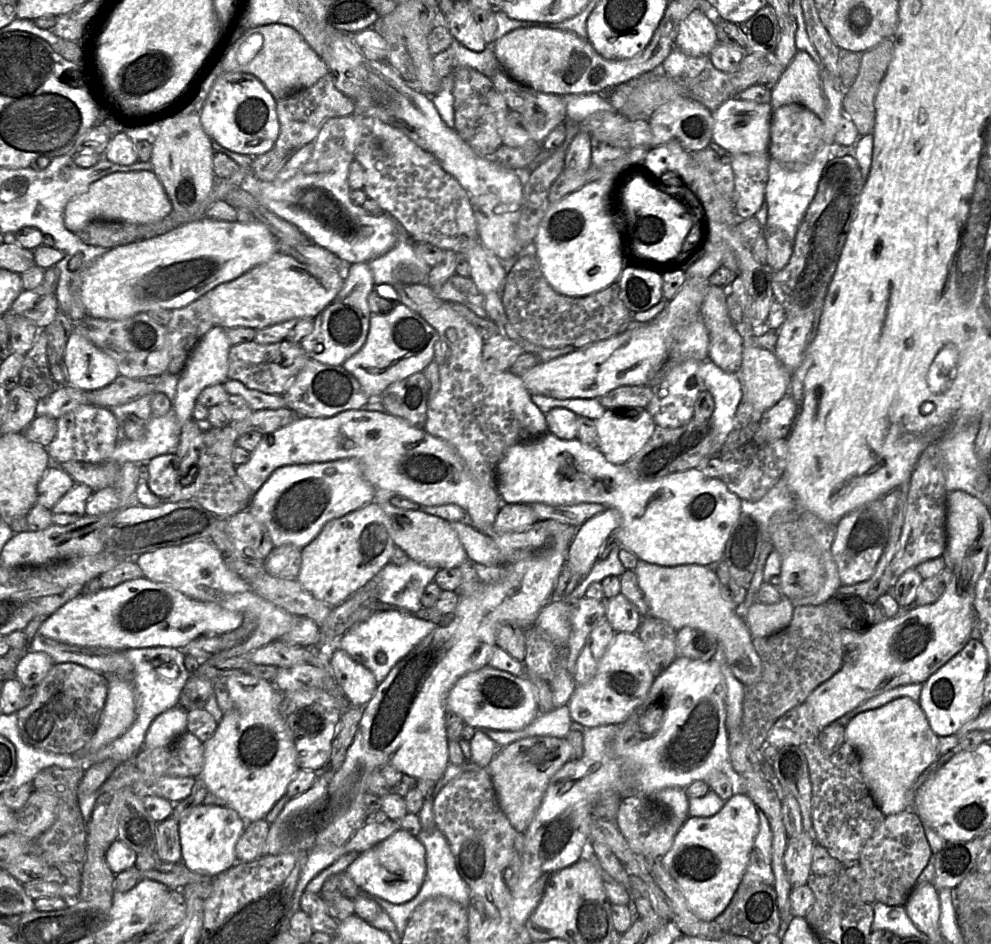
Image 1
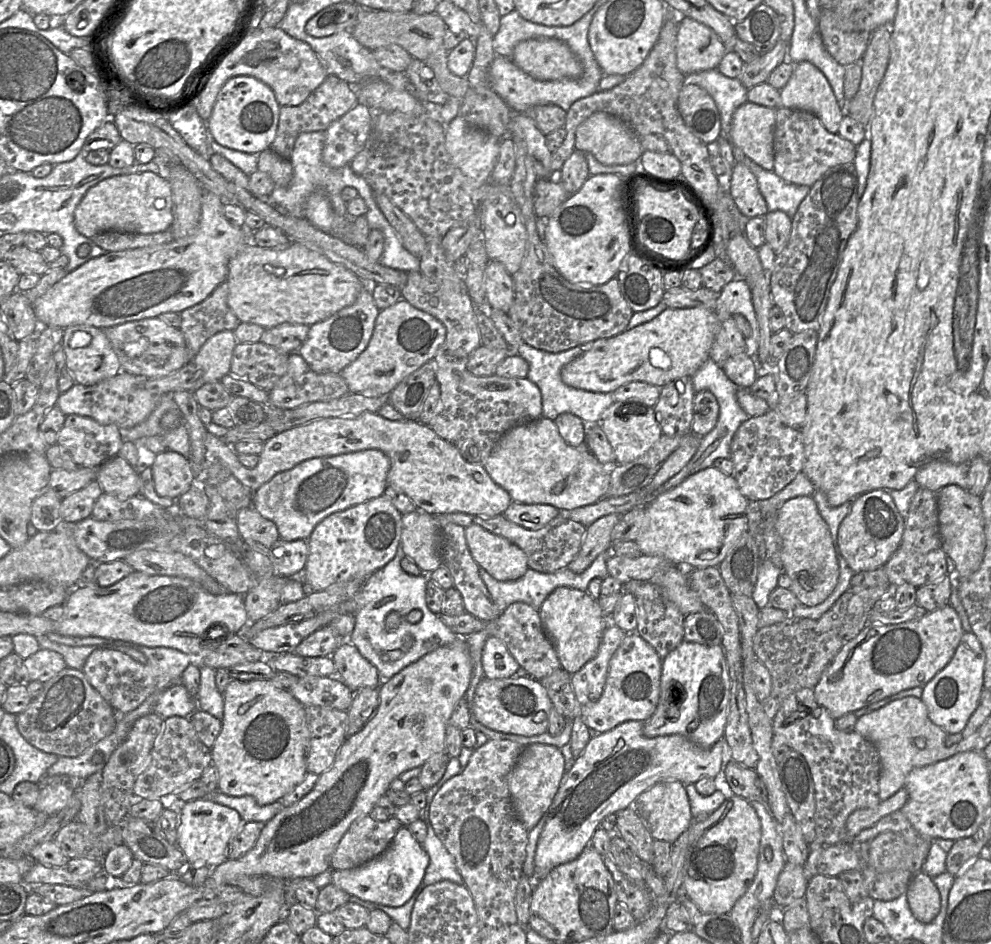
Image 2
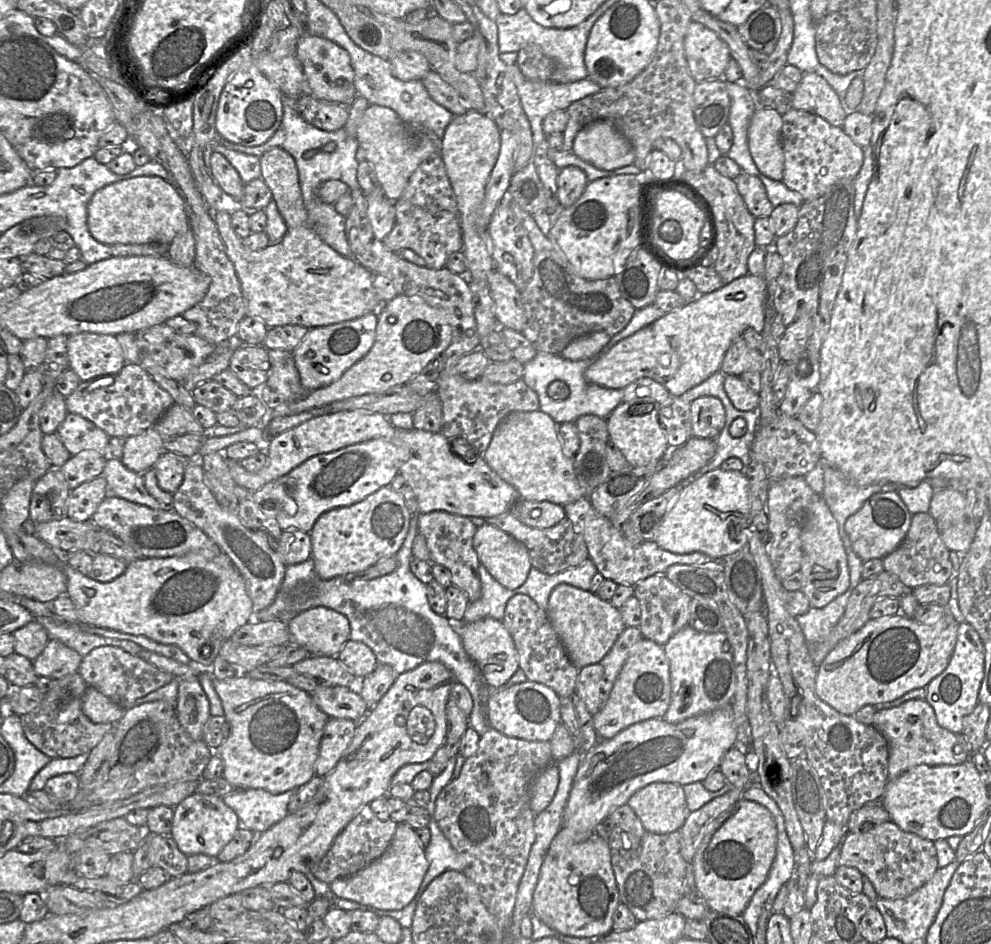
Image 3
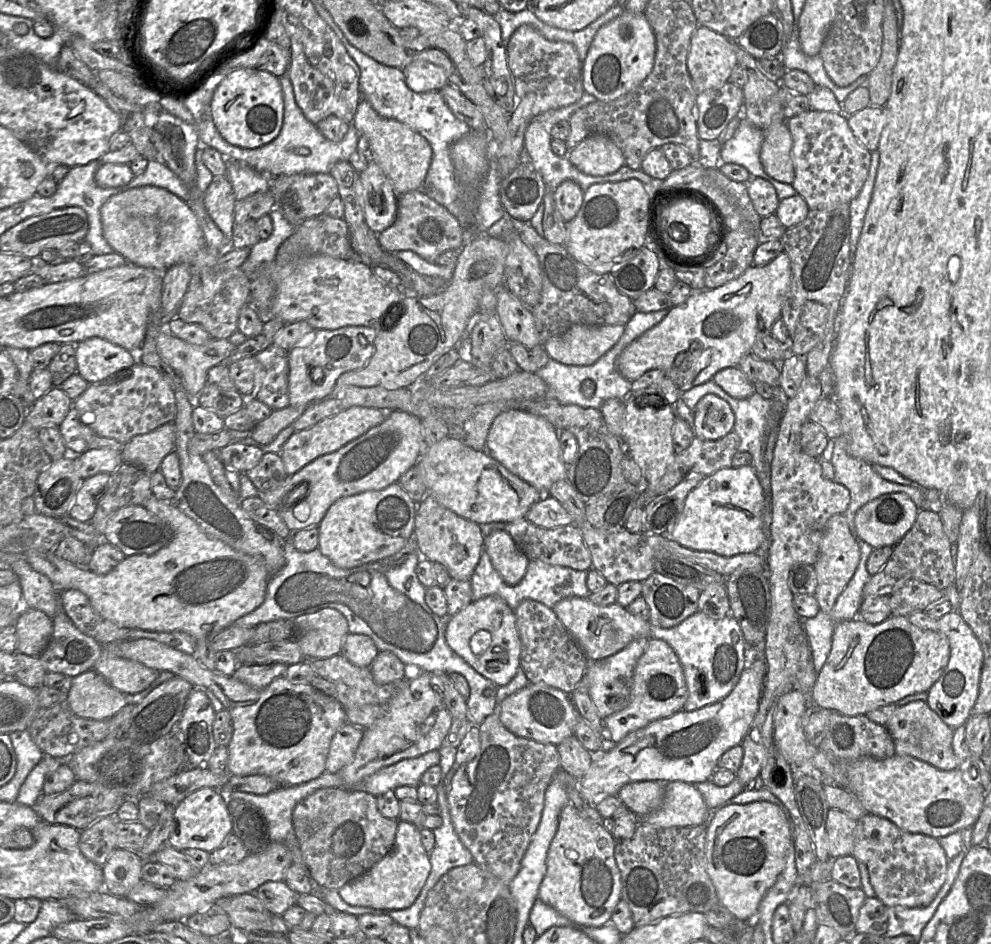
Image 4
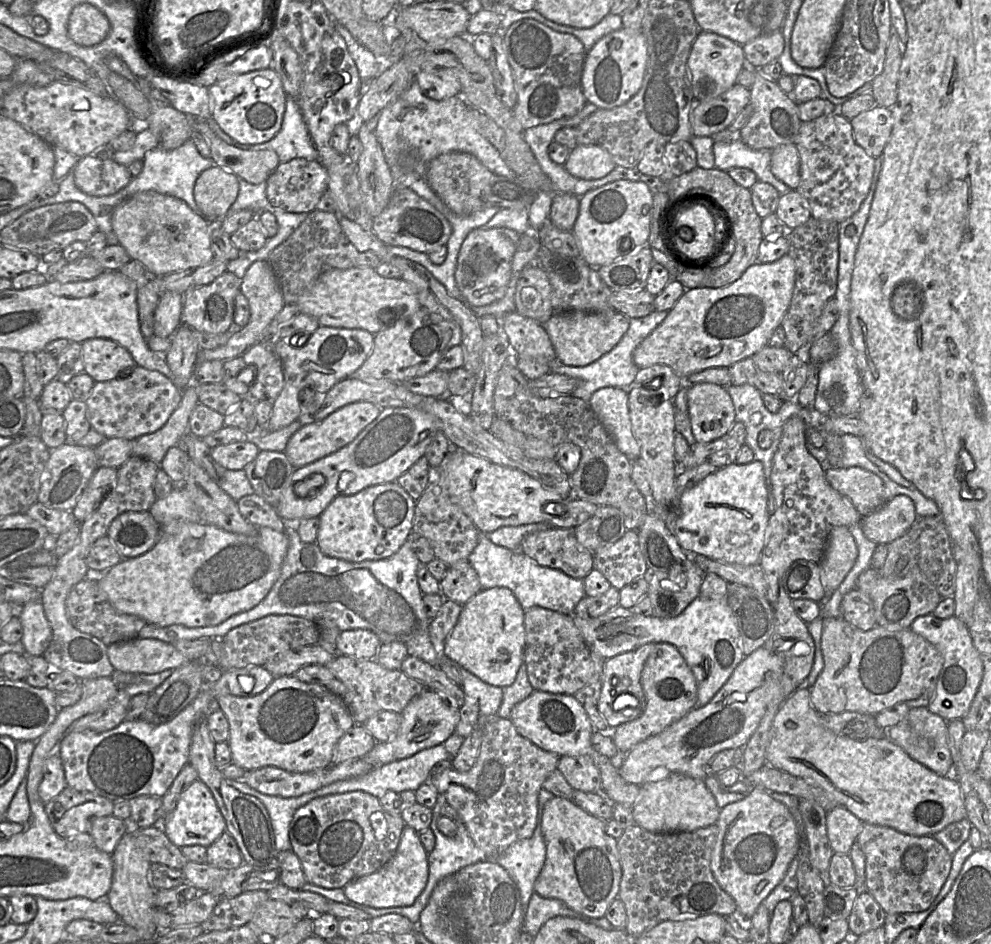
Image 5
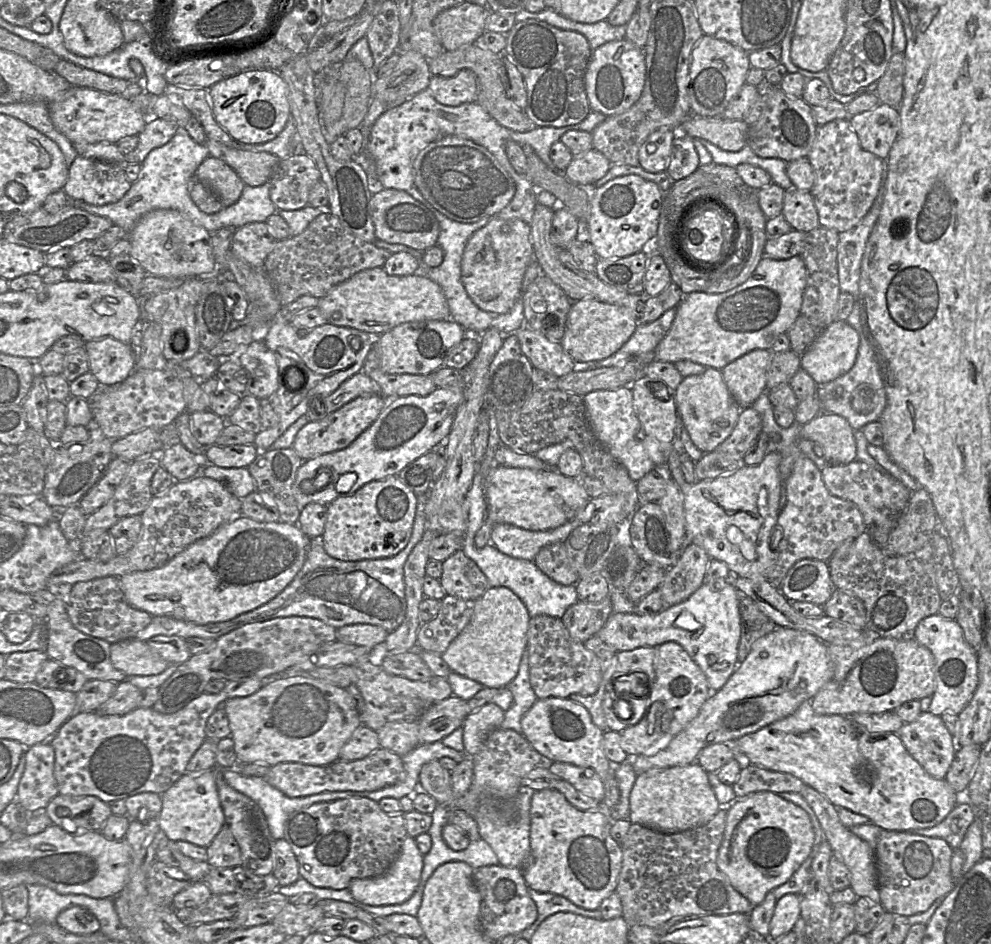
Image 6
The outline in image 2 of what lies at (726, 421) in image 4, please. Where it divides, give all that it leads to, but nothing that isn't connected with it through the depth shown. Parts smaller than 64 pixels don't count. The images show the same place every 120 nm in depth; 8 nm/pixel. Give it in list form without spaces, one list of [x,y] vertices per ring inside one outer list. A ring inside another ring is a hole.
[[[710,391],[695,393],[693,398],[691,432],[701,437],[706,435],[715,427],[718,415],[718,402]]]

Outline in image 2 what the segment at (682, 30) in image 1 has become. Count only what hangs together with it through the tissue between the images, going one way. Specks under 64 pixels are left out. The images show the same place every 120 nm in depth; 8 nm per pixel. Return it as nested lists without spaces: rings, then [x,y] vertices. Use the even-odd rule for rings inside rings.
[[[679,17],[676,57],[685,75],[717,69],[726,46],[708,26],[689,17]]]

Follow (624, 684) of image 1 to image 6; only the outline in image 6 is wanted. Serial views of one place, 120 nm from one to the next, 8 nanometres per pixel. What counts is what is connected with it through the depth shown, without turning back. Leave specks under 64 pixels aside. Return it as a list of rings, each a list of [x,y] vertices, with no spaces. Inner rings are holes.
[[[668,641],[655,648],[655,673],[650,694],[650,706],[637,724],[629,726],[621,732],[620,745],[629,757],[641,754],[650,756],[663,749],[675,735],[680,733],[697,716],[707,698],[712,696],[713,692],[717,692],[710,690],[705,674],[679,643]]]

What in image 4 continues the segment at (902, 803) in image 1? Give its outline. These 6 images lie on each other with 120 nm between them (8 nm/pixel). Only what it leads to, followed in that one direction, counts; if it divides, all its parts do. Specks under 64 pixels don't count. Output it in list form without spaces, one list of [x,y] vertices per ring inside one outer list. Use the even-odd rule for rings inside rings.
[[[916,700],[897,707],[885,726],[894,741],[895,754],[912,756],[940,770],[957,769],[957,758],[952,749],[954,729],[948,726],[927,702]]]

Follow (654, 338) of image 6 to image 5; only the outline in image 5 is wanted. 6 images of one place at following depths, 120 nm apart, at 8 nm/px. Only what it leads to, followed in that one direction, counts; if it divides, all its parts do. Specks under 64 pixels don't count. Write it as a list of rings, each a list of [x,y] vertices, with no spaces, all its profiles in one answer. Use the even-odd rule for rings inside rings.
[[[667,310],[653,311],[647,316],[640,318],[629,318],[630,326],[621,341],[607,354],[588,364],[587,366],[569,366],[557,361],[552,364],[552,371],[564,374],[579,380],[579,385],[571,393],[572,396],[580,398],[585,402],[589,402],[592,394],[604,387],[623,388],[635,382],[639,368],[633,362],[633,352],[638,345],[650,335],[654,329],[660,325],[668,316]]]

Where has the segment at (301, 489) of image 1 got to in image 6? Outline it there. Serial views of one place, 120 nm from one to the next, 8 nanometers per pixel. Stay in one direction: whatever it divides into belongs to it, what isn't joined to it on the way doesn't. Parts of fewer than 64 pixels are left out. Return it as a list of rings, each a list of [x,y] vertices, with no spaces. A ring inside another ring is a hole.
[[[436,387],[427,396],[409,395],[388,400],[377,419],[348,447],[302,462],[293,485],[293,495],[299,509],[309,503],[328,505],[340,495],[353,494],[370,481],[398,475],[405,466],[434,447],[441,446],[450,433],[463,397],[463,389]],[[320,468],[330,470],[331,481],[319,491],[304,493],[300,489],[301,482],[315,478]]]

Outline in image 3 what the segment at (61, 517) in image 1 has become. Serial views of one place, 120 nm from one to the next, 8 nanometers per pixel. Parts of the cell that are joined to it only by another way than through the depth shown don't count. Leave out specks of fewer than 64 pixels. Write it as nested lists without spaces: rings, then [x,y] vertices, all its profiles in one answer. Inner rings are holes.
[[[100,475],[71,490],[66,516],[78,522],[92,521],[100,503],[107,496],[107,481]]]

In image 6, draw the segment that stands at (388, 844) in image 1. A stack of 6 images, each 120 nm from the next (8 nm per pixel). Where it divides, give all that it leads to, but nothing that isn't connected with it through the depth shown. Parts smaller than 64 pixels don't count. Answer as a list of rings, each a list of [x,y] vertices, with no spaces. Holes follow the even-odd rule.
[[[407,835],[398,856],[383,875],[375,878],[353,879],[348,889],[352,896],[363,904],[383,906],[403,903],[413,895],[419,885],[423,869],[423,856],[415,838]]]

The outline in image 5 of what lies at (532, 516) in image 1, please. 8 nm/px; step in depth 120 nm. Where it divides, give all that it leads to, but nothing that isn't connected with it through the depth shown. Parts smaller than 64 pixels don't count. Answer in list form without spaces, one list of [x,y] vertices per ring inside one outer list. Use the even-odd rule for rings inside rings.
[[[574,497],[549,502],[543,507],[544,521],[552,527],[573,529],[589,519],[597,507],[589,501]]]

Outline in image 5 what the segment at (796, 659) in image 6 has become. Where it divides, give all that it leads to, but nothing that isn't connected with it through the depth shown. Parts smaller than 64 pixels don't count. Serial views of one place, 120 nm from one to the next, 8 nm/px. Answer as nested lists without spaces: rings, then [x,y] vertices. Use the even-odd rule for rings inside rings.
[[[765,646],[745,656],[707,704],[695,706],[663,731],[650,736],[627,752],[624,763],[618,770],[620,776],[628,783],[642,785],[656,768],[664,767],[671,773],[704,780],[712,774],[708,763],[713,756],[722,750],[743,748],[755,732],[769,702],[778,693],[783,667],[782,655]]]

